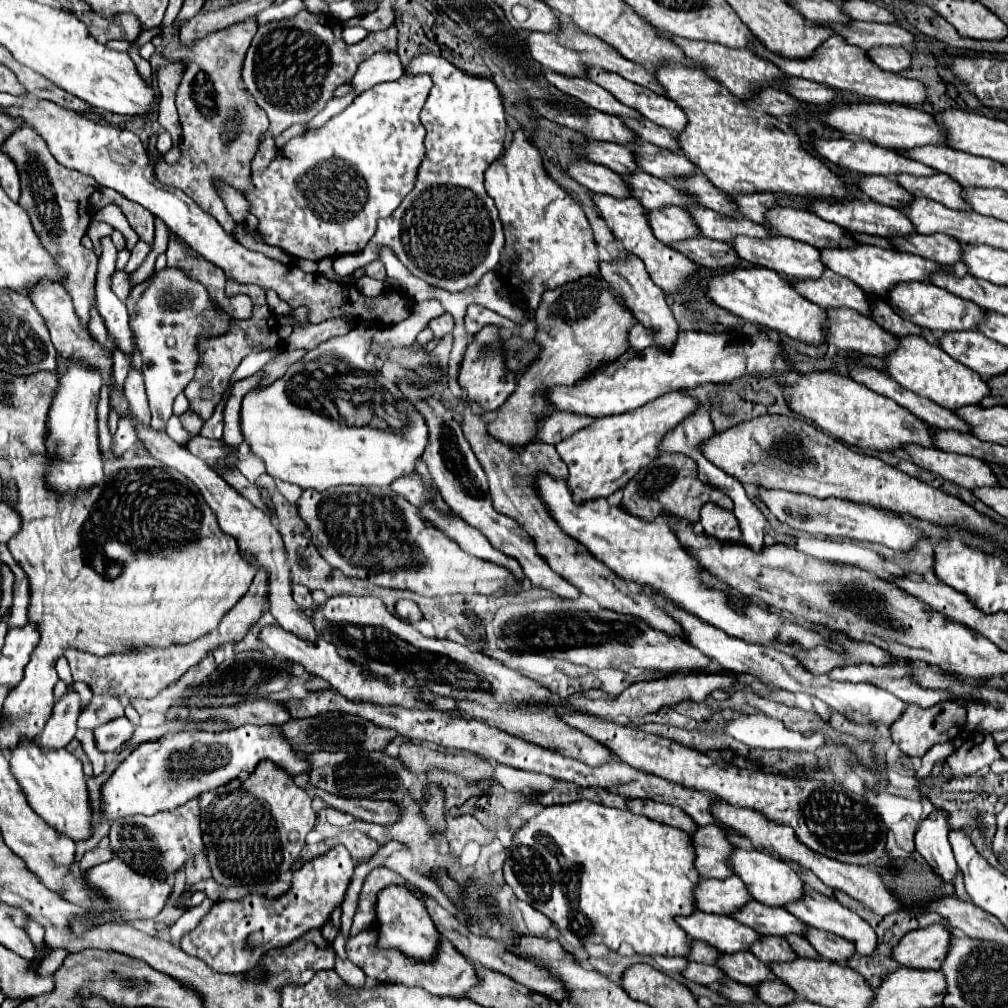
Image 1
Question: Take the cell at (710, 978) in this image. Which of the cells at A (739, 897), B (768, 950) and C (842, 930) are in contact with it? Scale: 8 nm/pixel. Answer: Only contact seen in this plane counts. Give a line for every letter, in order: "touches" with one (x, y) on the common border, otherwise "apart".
A: apart
B: apart
C: apart

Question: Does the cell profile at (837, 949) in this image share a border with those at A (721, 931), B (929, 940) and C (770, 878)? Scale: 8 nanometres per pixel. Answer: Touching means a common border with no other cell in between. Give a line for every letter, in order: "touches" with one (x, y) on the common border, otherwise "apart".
A: apart
B: apart
C: apart

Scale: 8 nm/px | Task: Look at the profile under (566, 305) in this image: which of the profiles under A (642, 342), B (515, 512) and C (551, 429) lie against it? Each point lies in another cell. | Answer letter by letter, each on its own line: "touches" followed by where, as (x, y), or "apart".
A: touches (628, 333)
B: touches (503, 441)
C: touches (537, 423)

